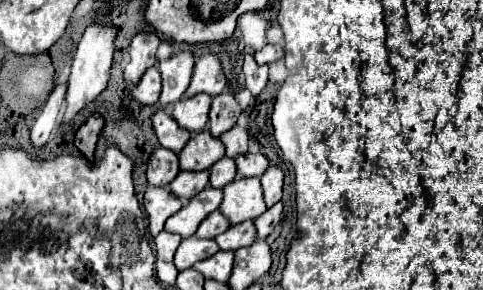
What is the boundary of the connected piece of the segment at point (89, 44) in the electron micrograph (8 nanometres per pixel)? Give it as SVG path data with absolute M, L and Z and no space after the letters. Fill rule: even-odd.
M92 23L86 27L70 69L68 77L68 91L66 91L66 111L64 111L64 123L74 121L74 117L88 105L92 103L104 89L110 77L110 67L112 67L112 53L114 53L114 37L116 29L110 23Z

